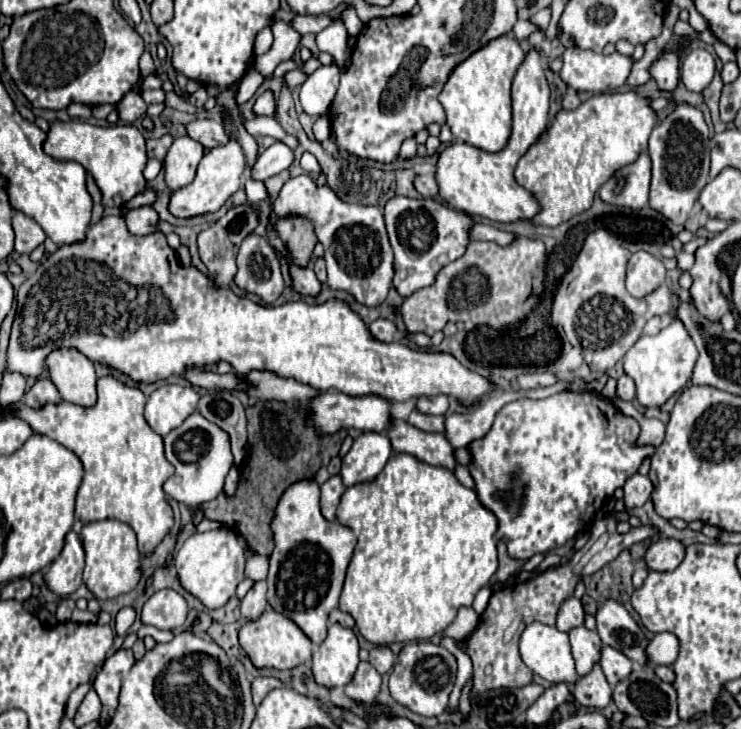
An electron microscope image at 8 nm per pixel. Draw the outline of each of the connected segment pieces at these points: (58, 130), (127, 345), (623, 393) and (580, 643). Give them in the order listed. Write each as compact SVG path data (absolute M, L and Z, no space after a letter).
M54 120L44 140L44 152L56 160L74 160L92 172L98 188L102 190L102 204L106 208L122 206L140 194L146 186L142 170L148 162L144 136L134 126L92 126L78 120Z
M104 216L88 230L84 242L60 246L48 258L40 262L38 270L16 294L18 308L10 332L4 372L38 378L44 372L46 356L52 350L74 348L92 362L120 370L142 384L180 376L188 368L202 368L224 360L242 376L252 370L266 370L280 378L294 378L320 392L340 390L348 396L376 394L392 402L430 394L452 394L462 404L472 404L492 390L492 384L486 378L464 368L450 354L420 352L400 342L384 344L376 340L362 318L350 310L350 304L344 300L334 298L324 304L306 304L298 300L280 306L264 306L236 296L230 288L218 288L216 282L198 268L182 266L178 262L164 232L156 230L148 236L134 236L128 232L124 216Z
M626 374L618 380L618 396L620 396L622 400L632 400L632 398L636 396L634 380L632 380L630 376L626 376Z
M580 626L570 630L570 644L572 644L572 656L576 660L576 672L578 676L586 676L592 670L592 666L600 660L602 640L598 632Z

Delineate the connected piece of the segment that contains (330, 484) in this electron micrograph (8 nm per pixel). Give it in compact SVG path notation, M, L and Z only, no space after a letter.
M332 476L330 480L326 480L320 486L320 510L328 522L336 520L336 506L340 502L340 496L344 494L344 490L346 490L346 486L342 484L340 476Z

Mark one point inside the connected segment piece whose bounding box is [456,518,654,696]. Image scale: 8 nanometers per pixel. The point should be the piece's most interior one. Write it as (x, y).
(493, 647)

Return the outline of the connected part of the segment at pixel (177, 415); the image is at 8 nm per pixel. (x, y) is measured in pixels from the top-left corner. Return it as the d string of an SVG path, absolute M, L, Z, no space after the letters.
M164 384L148 396L144 416L154 432L166 436L196 410L198 400L200 394L190 386Z

